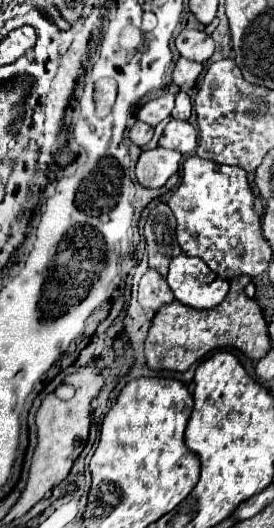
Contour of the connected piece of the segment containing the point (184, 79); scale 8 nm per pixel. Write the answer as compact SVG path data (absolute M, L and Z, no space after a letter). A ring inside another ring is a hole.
M179 57L179 61L175 63L175 69L173 69L173 83L177 87L195 85L197 79L199 79L199 75L201 75L201 71L203 71L201 63L195 63L195 61Z

